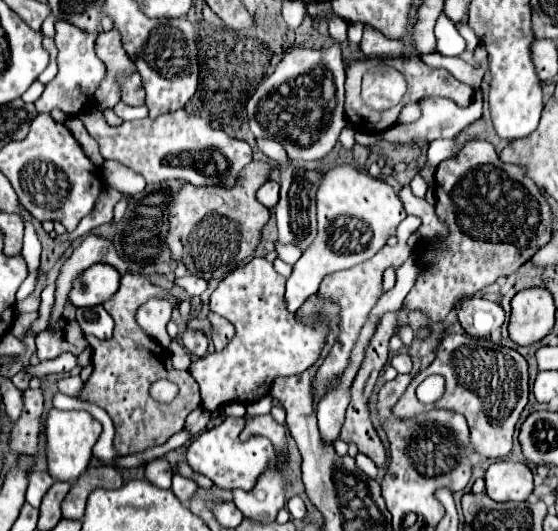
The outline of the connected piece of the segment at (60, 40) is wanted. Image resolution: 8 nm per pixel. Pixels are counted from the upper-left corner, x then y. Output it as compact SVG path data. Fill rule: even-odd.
M66 20L56 22L56 38L54 40L56 40L56 48L58 48L58 56L56 56L58 74L52 82L48 82L42 96L36 100L36 110L50 114L54 108L58 108L66 116L74 118L74 116L82 114L86 108L94 106L94 92L98 90L100 82L106 76L106 66L94 52L96 36L88 36L86 32L82 32L80 28Z

